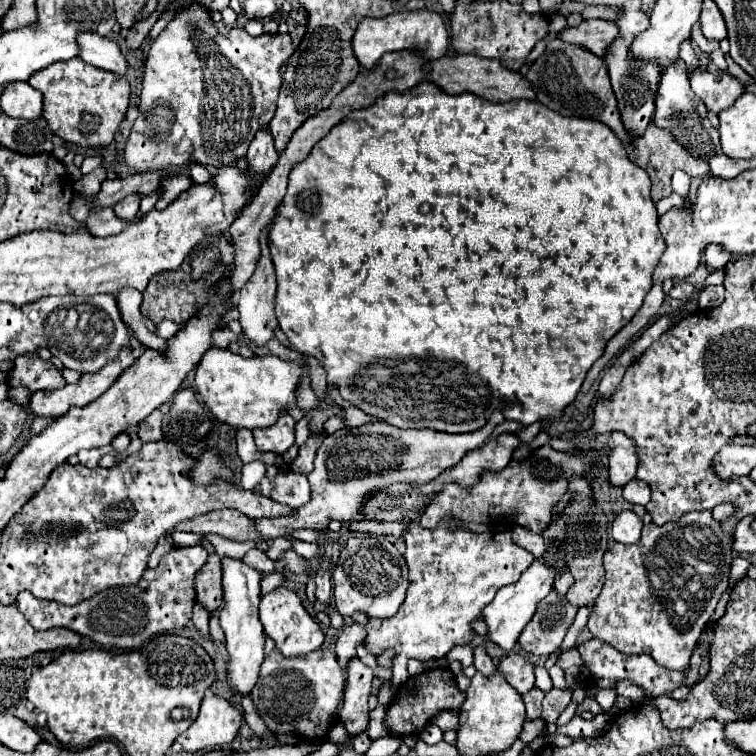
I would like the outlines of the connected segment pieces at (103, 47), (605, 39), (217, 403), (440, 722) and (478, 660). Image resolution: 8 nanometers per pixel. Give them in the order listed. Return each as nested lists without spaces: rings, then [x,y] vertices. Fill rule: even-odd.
[[[82,33],[82,37],[78,37],[78,43],[82,47],[80,57],[84,63],[112,71],[118,77],[126,77],[128,63],[112,39],[98,37],[96,33]]]
[[[584,19],[580,25],[576,27],[566,27],[558,33],[558,39],[578,45],[598,57],[602,57],[602,53],[606,53],[606,45],[610,45],[610,41],[618,35],[618,29],[614,29],[612,21],[604,21],[604,19]]]
[[[208,349],[196,367],[196,391],[216,421],[236,429],[256,429],[274,425],[282,413],[290,413],[296,421],[304,419],[304,411],[296,401],[300,377],[302,367],[298,363],[278,357],[244,359],[232,351]]]
[[[438,713],[438,715],[434,715],[432,717],[432,721],[434,721],[434,725],[438,725],[442,731],[446,731],[446,729],[456,729],[458,727],[458,715],[456,713]]]
[[[484,647],[474,649],[474,667],[476,667],[476,671],[480,671],[480,673],[486,675],[486,677],[490,677],[490,675],[494,673],[494,663],[492,663],[492,659],[488,657],[488,653],[486,653]]]

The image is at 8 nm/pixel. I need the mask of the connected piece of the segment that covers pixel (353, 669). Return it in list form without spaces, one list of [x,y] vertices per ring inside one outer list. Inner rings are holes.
[[[360,659],[348,663],[348,679],[344,691],[344,705],[340,711],[340,723],[350,737],[356,737],[368,727],[368,697],[372,689],[372,669],[366,667]]]

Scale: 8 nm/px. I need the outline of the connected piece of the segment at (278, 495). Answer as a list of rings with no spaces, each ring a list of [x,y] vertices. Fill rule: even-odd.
[[[278,471],[278,475],[272,479],[272,491],[270,499],[278,501],[288,507],[298,507],[310,501],[310,485],[306,475],[294,473],[294,471]]]

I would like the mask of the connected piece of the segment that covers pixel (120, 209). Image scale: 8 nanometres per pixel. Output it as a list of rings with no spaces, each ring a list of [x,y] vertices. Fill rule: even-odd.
[[[128,195],[126,199],[122,199],[120,203],[114,205],[116,217],[126,219],[126,221],[134,219],[136,213],[138,213],[138,209],[140,209],[140,195]]]

